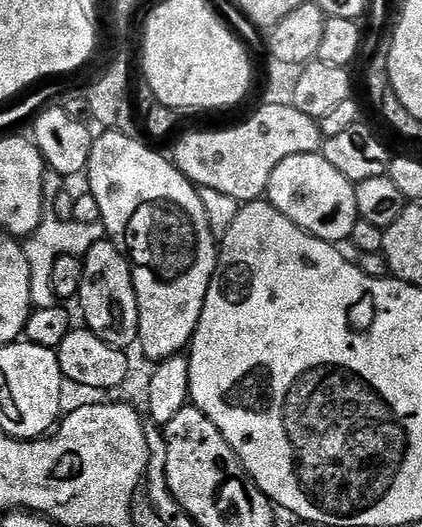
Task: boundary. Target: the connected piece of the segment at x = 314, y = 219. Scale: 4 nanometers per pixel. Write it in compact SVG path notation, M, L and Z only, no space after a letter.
M320 152L299 154L282 160L282 164L274 168L274 176L270 176L266 198L274 208L278 208L278 212L282 212L296 226L301 226L306 233L333 244L347 243L351 239L354 224L360 216L354 183L346 176L342 176L342 172L338 172L338 168L334 168L334 164L330 164L330 160L326 160Z

